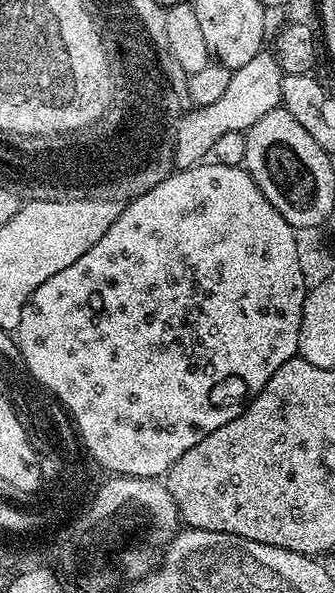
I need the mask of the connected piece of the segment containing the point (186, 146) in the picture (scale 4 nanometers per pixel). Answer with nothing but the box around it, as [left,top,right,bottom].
[174,49,283,169]

